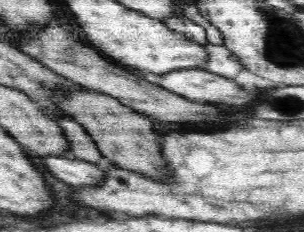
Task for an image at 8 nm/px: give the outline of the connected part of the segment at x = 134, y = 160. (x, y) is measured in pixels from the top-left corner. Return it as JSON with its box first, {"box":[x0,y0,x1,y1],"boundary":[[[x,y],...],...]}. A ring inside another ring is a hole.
{"box":[53,86,169,181],"boundary":[[[80,86],[75,91],[67,91],[63,95],[53,95],[53,102],[63,109],[66,117],[81,124],[87,134],[96,143],[103,157],[107,157],[107,167],[123,167],[127,171],[135,171],[139,175],[147,175],[149,179],[169,181],[169,167],[161,155],[159,135],[151,129],[147,119],[130,107],[117,103],[116,99],[103,93],[97,93]]]}

